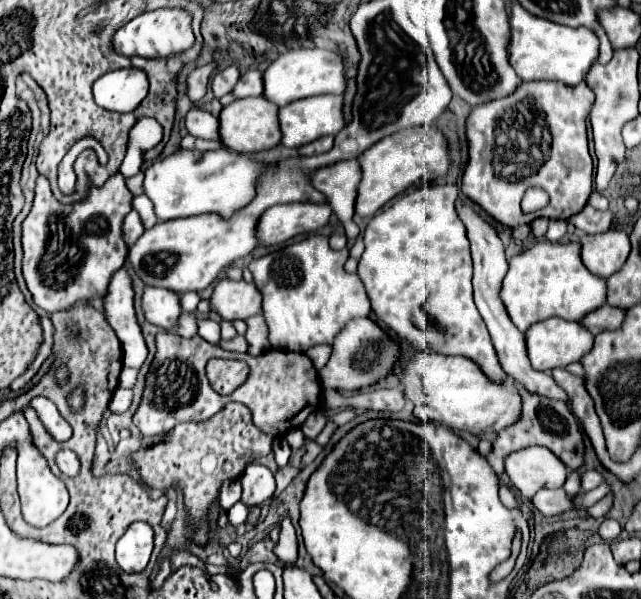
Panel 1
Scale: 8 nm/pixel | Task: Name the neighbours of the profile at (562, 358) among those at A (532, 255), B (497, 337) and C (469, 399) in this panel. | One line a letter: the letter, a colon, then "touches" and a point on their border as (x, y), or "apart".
A: touches (551, 317)
B: touches (529, 357)
C: apart

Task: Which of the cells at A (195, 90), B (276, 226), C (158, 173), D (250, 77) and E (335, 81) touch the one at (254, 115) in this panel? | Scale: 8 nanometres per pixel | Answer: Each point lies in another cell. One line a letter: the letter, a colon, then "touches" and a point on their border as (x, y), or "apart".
A: apart
B: apart
C: touches (236, 151)
D: touches (250, 96)
E: touches (271, 101)

